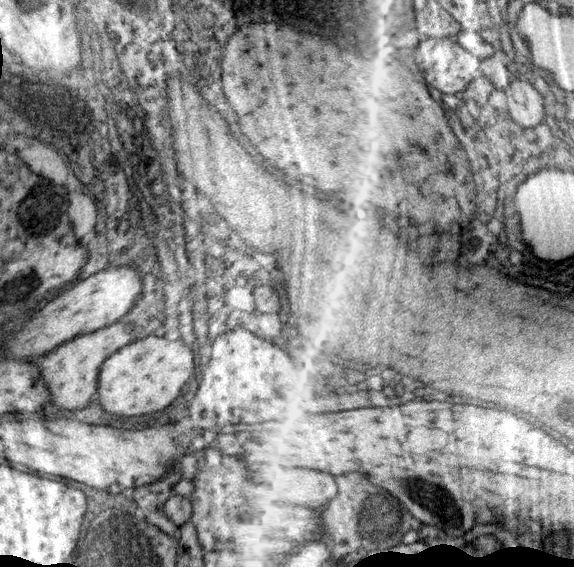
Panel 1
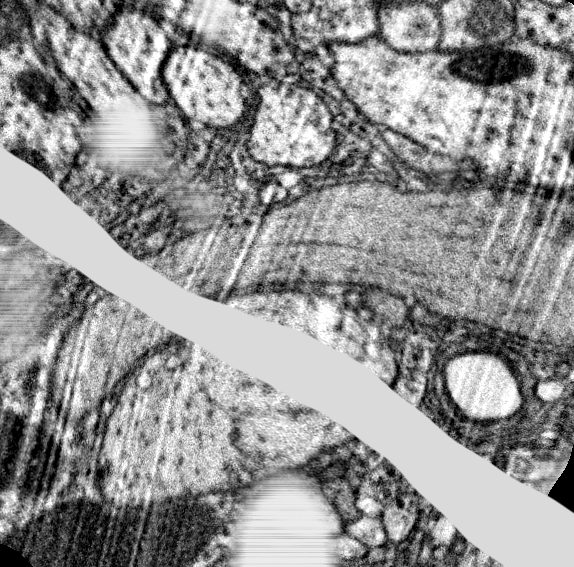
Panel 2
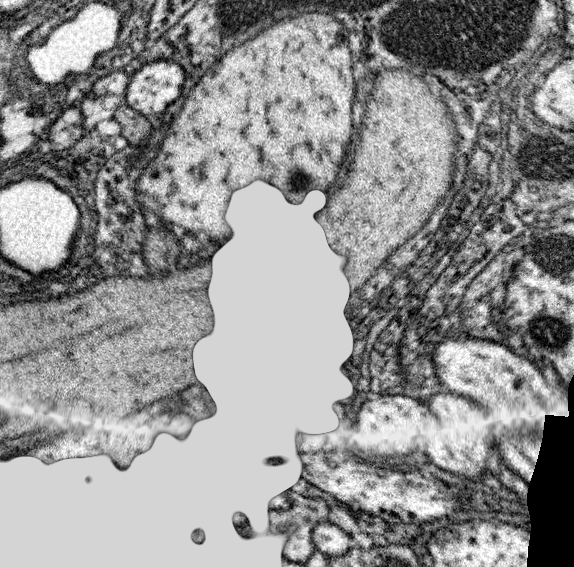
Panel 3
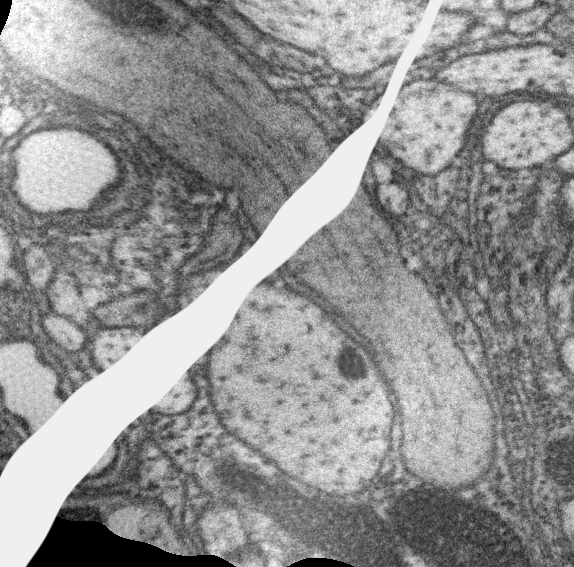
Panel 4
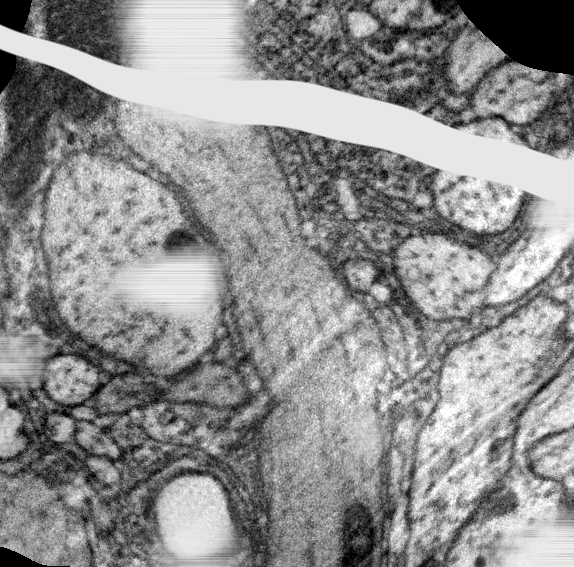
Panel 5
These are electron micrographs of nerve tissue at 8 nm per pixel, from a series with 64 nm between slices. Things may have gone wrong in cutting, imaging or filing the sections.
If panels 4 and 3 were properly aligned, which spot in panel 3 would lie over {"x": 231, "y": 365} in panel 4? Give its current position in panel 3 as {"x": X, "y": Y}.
{"x": 192, "y": 131}

